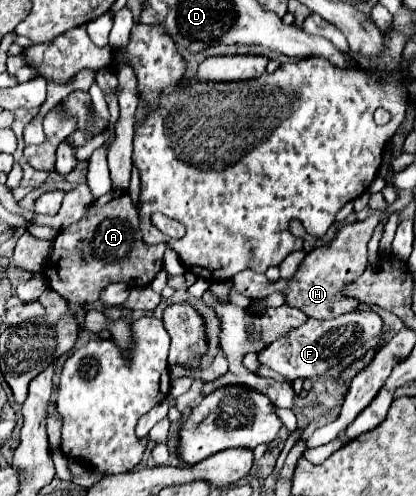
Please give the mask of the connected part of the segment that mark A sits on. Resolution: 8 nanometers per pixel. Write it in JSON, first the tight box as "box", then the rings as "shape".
{"box":[42,189,166,303],"shape":[[[112,189],[110,193],[102,195],[98,203],[92,203],[84,217],[66,229],[62,229],[54,239],[54,257],[58,259],[54,263],[54,273],[46,273],[42,269],[42,275],[52,291],[68,299],[70,303],[94,303],[100,297],[100,291],[110,283],[126,283],[128,287],[146,287],[154,279],[154,275],[162,269],[162,255],[166,251],[166,245],[154,245],[148,247],[142,243],[142,233],[138,229],[138,213],[130,199],[128,191]]]}

